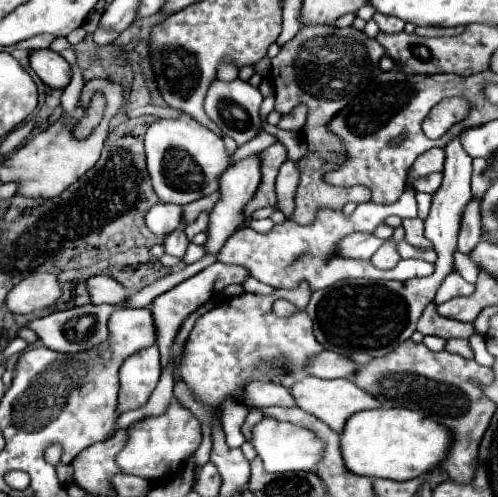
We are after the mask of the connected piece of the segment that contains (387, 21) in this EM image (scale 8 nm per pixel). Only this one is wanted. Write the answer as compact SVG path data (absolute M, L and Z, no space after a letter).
M376 13L374 15L374 21L378 23L378 27L386 33L396 33L396 31L402 31L404 29L404 21L396 19L396 17L388 17L388 15L382 15L382 13Z

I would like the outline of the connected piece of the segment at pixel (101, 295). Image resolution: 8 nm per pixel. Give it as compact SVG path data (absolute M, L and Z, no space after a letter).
M98 275L88 279L88 291L90 291L92 303L96 305L98 303L122 305L128 299L128 289L108 275Z

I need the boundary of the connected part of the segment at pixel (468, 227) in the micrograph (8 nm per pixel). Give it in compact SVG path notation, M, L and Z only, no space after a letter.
M472 199L464 211L464 219L457 241L457 250L464 254L469 254L478 241L482 239L482 225L480 225L480 207Z

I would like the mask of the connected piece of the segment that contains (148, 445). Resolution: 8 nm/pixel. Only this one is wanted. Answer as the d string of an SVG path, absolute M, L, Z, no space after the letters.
M172 399L168 411L162 417L146 417L130 425L130 439L126 447L118 453L116 463L128 475L138 475L148 481L164 481L168 475L176 475L182 463L198 449L202 441L200 421Z

